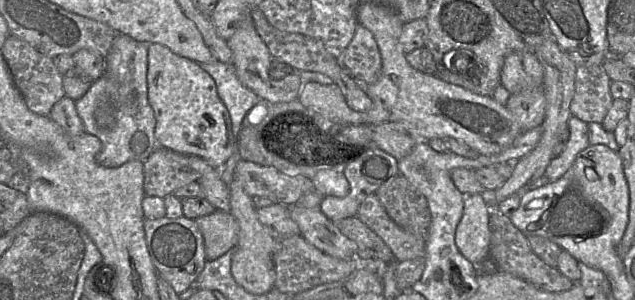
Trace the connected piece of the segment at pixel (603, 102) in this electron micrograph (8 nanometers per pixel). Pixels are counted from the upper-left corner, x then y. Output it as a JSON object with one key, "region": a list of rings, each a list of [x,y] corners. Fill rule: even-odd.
{"region":[[[577,66],[571,115],[586,123],[602,124],[614,100],[610,83],[601,67]]]}

